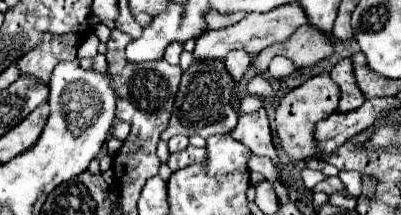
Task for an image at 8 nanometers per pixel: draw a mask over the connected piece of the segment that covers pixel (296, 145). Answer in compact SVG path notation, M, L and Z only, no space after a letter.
M320 73L300 87L292 89L278 105L276 109L276 131L282 141L282 149L292 157L292 159L304 159L310 155L318 155L316 139L314 139L314 129L316 123L330 117L338 109L338 99L340 99L340 87L332 81L330 73Z

